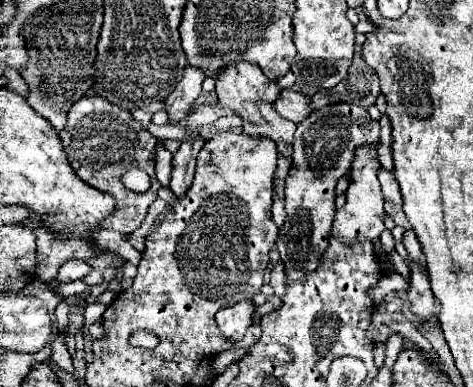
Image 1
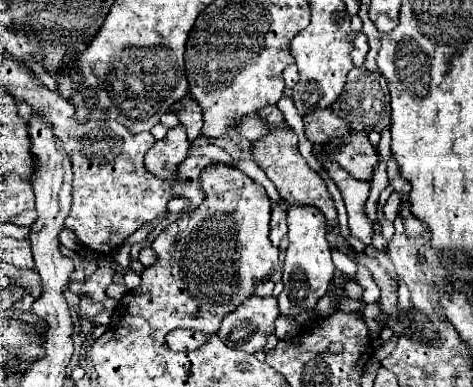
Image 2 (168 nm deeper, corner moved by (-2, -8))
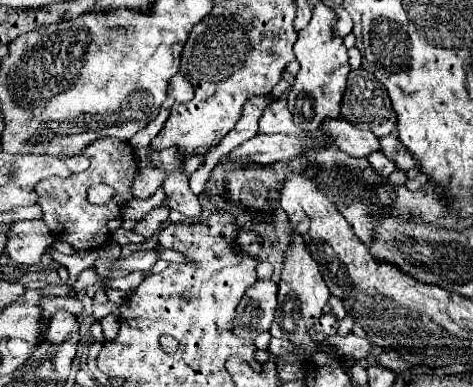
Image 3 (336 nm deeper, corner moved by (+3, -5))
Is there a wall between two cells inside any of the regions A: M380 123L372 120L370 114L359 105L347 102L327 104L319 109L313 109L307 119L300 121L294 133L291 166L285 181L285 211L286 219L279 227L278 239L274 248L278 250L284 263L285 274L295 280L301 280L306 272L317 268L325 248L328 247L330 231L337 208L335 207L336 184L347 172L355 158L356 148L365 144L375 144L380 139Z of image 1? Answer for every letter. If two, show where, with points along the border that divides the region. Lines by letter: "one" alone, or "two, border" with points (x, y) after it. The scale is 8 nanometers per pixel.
A: one

